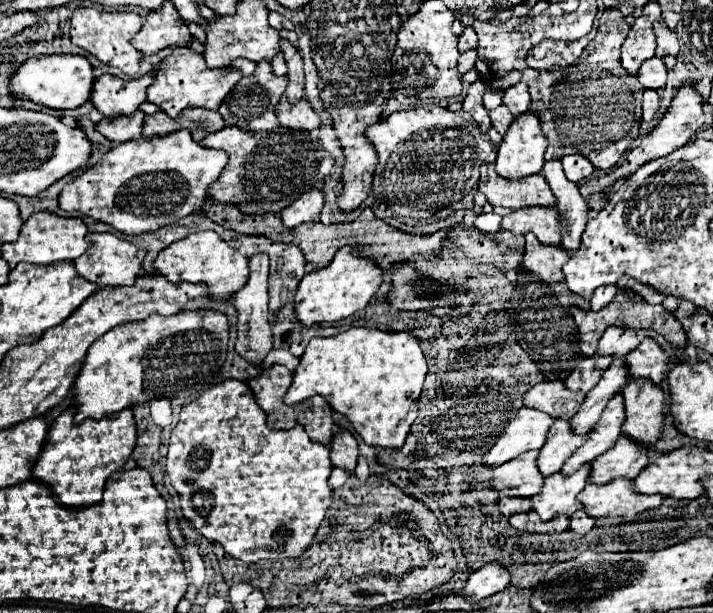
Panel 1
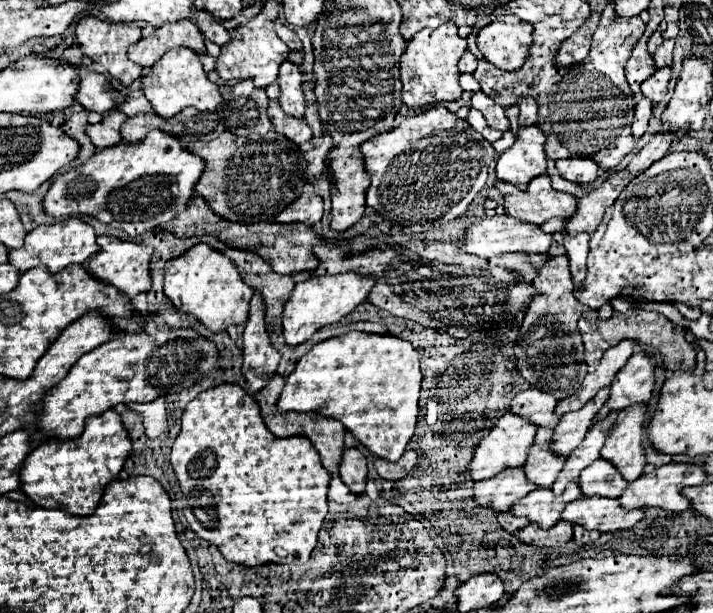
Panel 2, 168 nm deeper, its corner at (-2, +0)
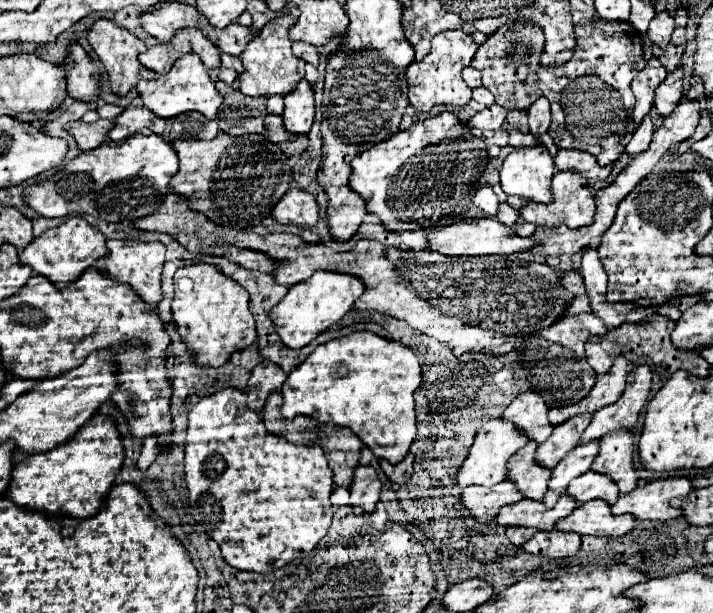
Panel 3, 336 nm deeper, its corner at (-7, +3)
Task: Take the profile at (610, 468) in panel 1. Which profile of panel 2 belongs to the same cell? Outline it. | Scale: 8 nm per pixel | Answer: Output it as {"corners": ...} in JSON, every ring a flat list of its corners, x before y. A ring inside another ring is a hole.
{"corners":[[605,458,595,460,579,476,579,486,585,496,609,496,617,498,623,494,629,482,619,474,619,470]]}

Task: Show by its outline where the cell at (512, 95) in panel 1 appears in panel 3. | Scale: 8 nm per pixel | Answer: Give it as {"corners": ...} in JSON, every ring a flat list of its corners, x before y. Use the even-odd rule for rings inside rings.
{"corners":[[538,99,528,109,528,125,530,125,530,133,536,139,548,131,548,127,550,127,550,103,548,103,548,99]]}

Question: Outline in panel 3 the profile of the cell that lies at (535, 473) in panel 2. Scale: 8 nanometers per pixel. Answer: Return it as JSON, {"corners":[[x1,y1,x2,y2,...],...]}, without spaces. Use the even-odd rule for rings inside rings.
{"corners":[[528,443,520,451,516,451,516,455,512,455,506,467,506,479,516,485,522,497,540,501,544,497,544,491,548,489,548,475,552,471,534,463,536,447,536,443]]}

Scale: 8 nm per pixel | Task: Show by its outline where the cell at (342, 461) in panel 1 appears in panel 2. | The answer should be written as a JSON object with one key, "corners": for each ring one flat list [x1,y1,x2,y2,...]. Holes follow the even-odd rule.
{"corners":[[345,448,341,464,339,464,339,478,355,494,361,494,365,490,367,464,365,464,365,456,359,448]]}

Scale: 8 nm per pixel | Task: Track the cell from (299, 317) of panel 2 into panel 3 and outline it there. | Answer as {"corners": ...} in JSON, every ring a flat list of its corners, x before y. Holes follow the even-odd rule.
{"corners":[[316,271,310,279,300,281,288,289,284,299,274,305,268,311,268,317,274,323,276,333,280,335,280,341,290,349,302,349,306,347,316,335,326,331,330,325,340,321,354,305,354,301,364,293,364,283,352,275,340,275,340,273,326,273]]}

